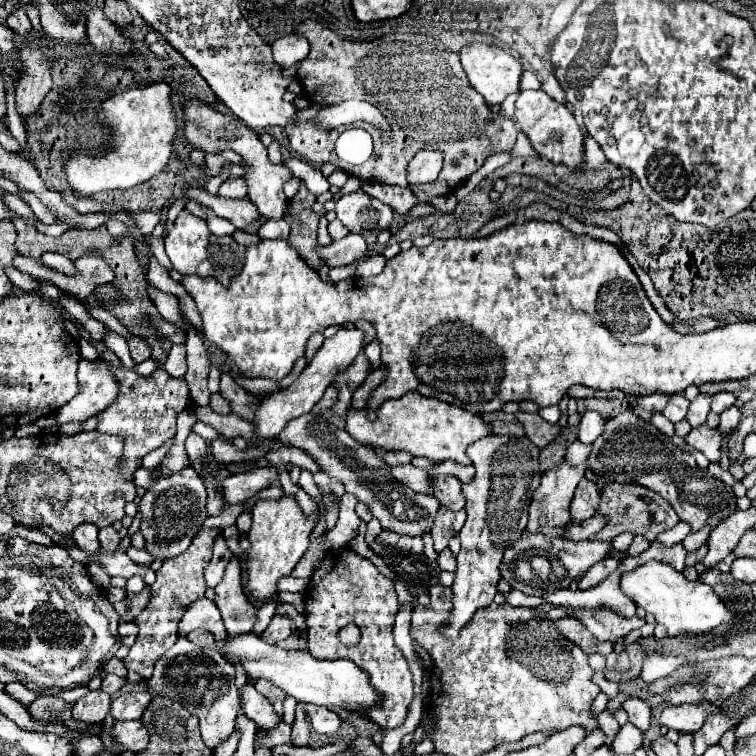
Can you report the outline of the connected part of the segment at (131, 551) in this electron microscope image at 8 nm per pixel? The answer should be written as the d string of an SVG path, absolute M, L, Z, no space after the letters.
M133 545L127 547L127 555L131 555L131 559L135 559L137 563L147 563L147 565L153 563L153 555L151 553L147 553L145 549L135 549Z

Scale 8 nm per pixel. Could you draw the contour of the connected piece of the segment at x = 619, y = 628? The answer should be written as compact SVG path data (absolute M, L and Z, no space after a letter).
M599 607L595 611L589 609L575 609L571 611L573 617L577 617L597 639L601 641L617 641L619 637L625 637L629 631L639 629L645 625L643 619L637 617L623 617L615 611L609 611L607 607Z

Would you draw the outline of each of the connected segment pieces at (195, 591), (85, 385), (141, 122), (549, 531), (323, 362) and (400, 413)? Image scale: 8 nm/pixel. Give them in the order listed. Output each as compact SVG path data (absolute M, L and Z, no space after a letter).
M203 529L193 537L187 551L183 551L177 557L163 559L163 565L157 571L157 581L151 585L151 601L135 619L135 623L139 625L139 635L137 635L133 647L129 649L129 655L123 659L125 667L137 671L143 679L149 679L153 675L153 667L155 667L157 659L167 649L171 649L173 643L177 641L177 623L183 617L181 609L189 607L193 601L205 597L207 587L205 587L203 571L205 571L207 563L211 561L215 537L217 537L215 529Z
M81 359L77 379L79 393L55 413L59 425L89 419L91 415L107 409L119 395L119 381L113 377L111 363L107 359Z
M153 83L145 89L133 87L109 97L101 105L99 119L113 129L113 149L107 157L77 155L65 163L67 181L79 195L93 195L105 189L131 189L165 169L179 129L171 101L171 87L167 83Z
M563 459L563 463L559 463L557 467L553 467L551 471L545 471L541 475L541 485L533 493L533 501L529 505L527 531L543 533L547 537L563 537L563 525L567 525L571 521L567 507L569 507L569 501L571 501L571 495L573 495L577 483L585 475L585 469L587 467L573 467L567 459Z
M341 327L331 339L325 339L323 345L319 347L319 351L315 353L315 357L311 359L311 363L297 377L297 381L293 381L287 389L281 389L279 393L273 393L271 397L261 401L261 407L259 407L257 419L255 419L255 433L261 439L275 439L277 433L285 427L285 423L289 419L309 413L317 405L317 401L323 397L325 389L333 383L333 379L339 373L343 373L353 363L353 359L361 353L363 341L365 341L365 331L347 329L347 327Z
M409 391L399 399L387 399L379 409L375 409L375 419L369 417L367 409L349 407L345 415L345 431L361 445L369 445L375 449L407 451L411 455L427 457L431 461L453 459L469 465L471 461L465 455L465 449L477 439L489 435L491 425L483 423L477 415L457 405L423 397L417 391Z

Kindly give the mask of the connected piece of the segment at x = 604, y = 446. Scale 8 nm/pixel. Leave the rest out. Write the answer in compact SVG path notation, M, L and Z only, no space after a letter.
M627 409L605 423L605 431L593 443L593 451L587 457L587 467L603 481L635 483L653 489L667 499L679 519L687 521L693 529L703 525L711 525L713 529L719 519L725 519L737 509L731 487L727 491L725 483L711 477L707 469L701 469L691 453L681 451L665 433L655 429L651 421L635 415L633 409Z

